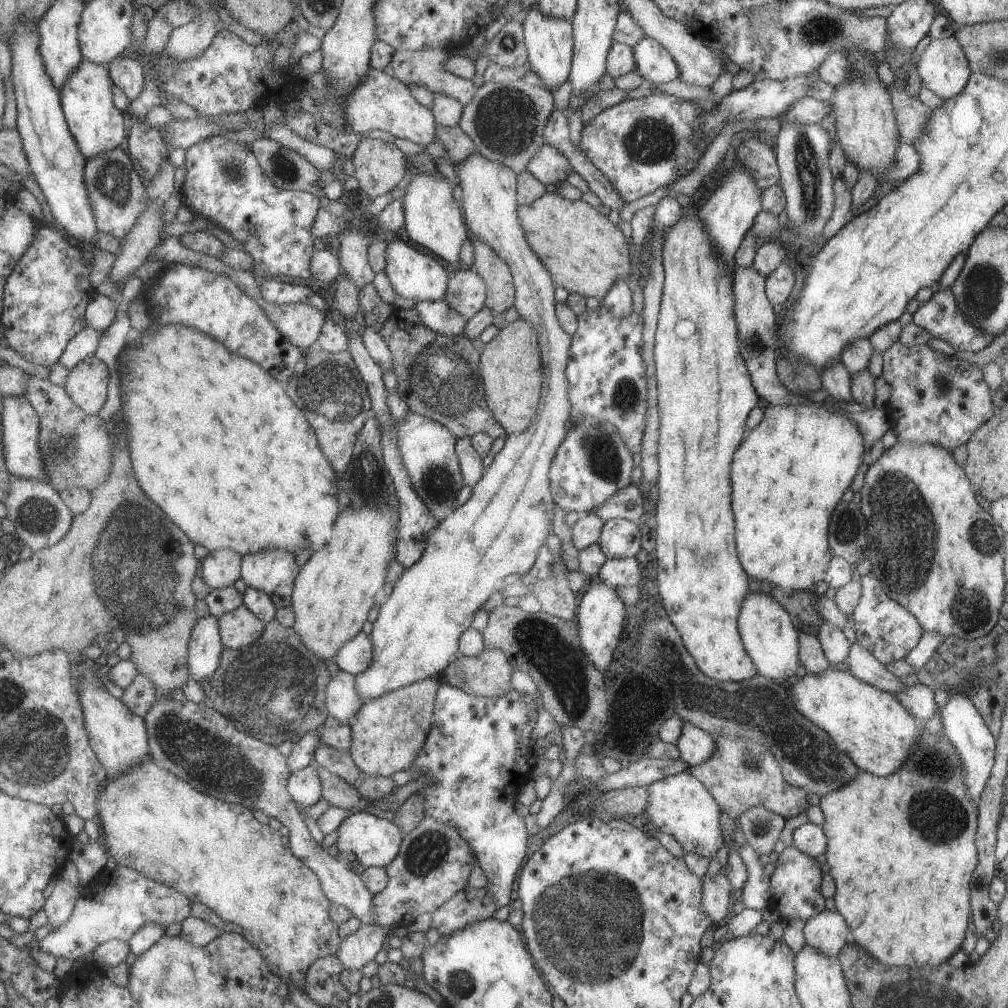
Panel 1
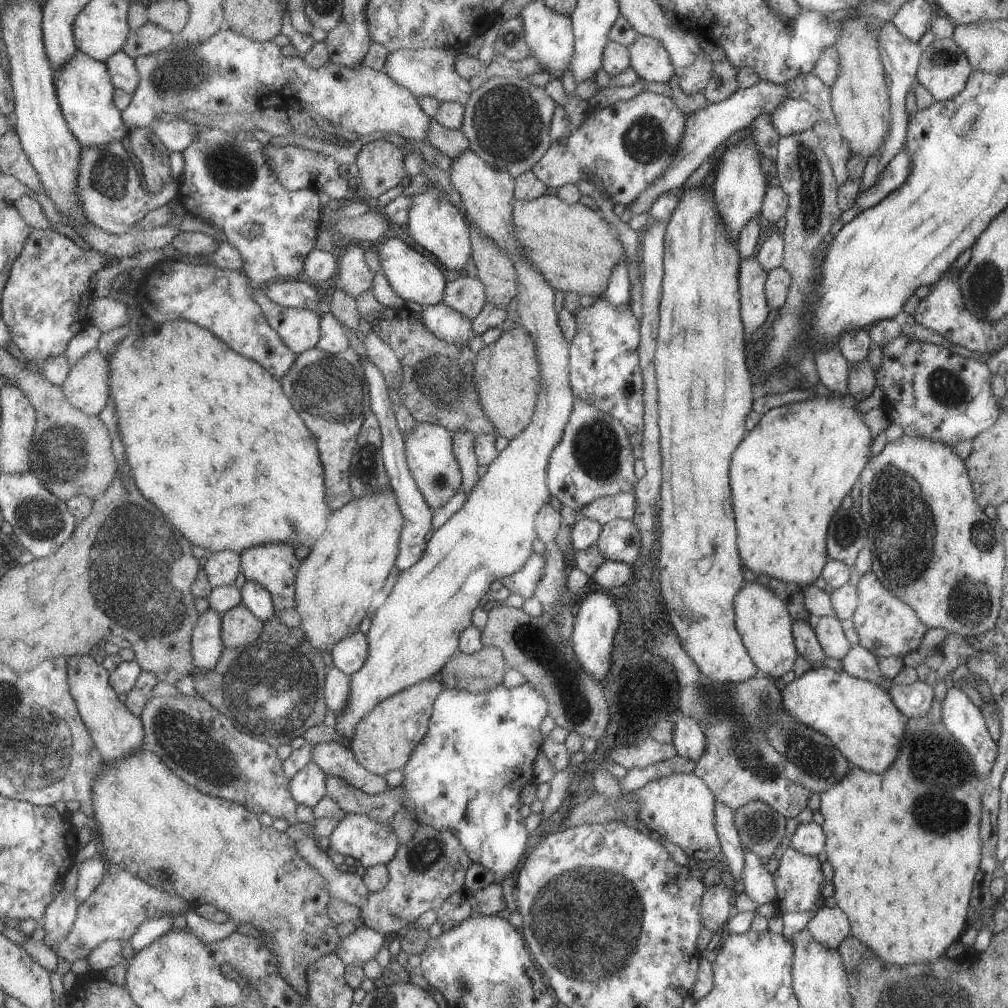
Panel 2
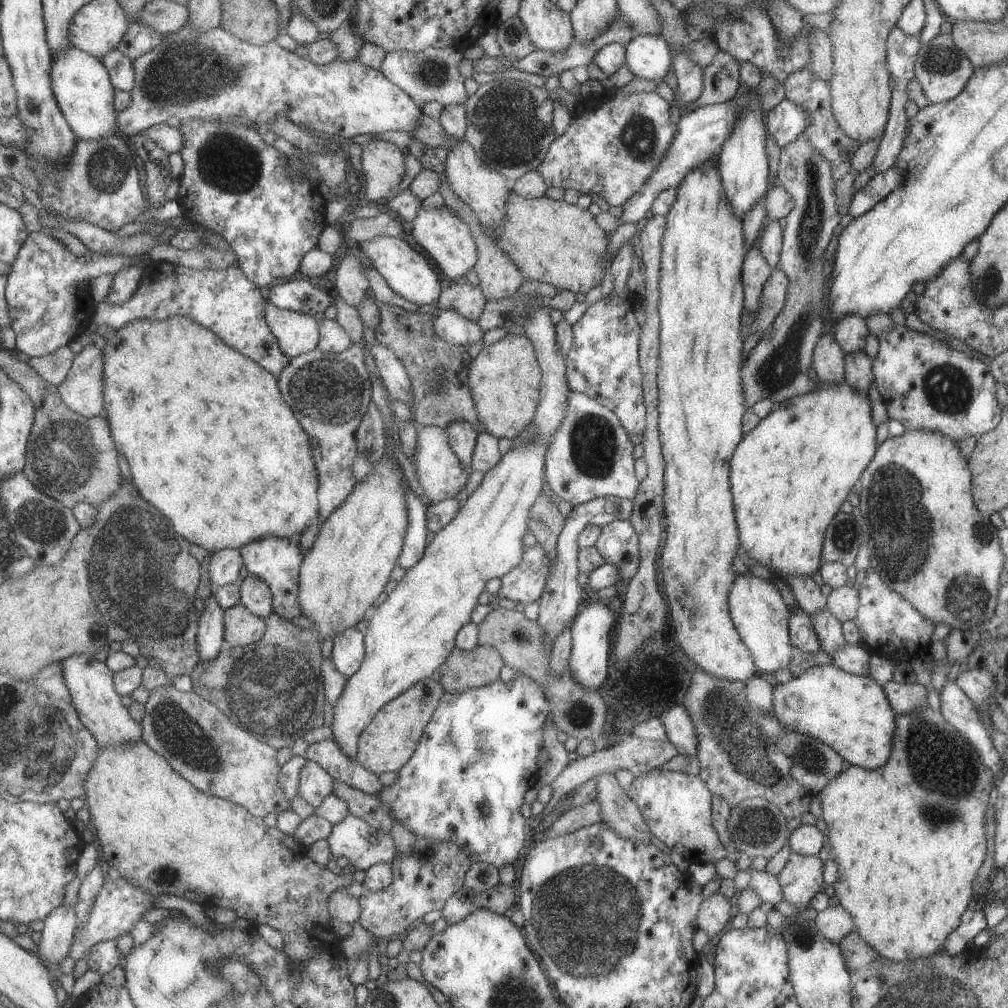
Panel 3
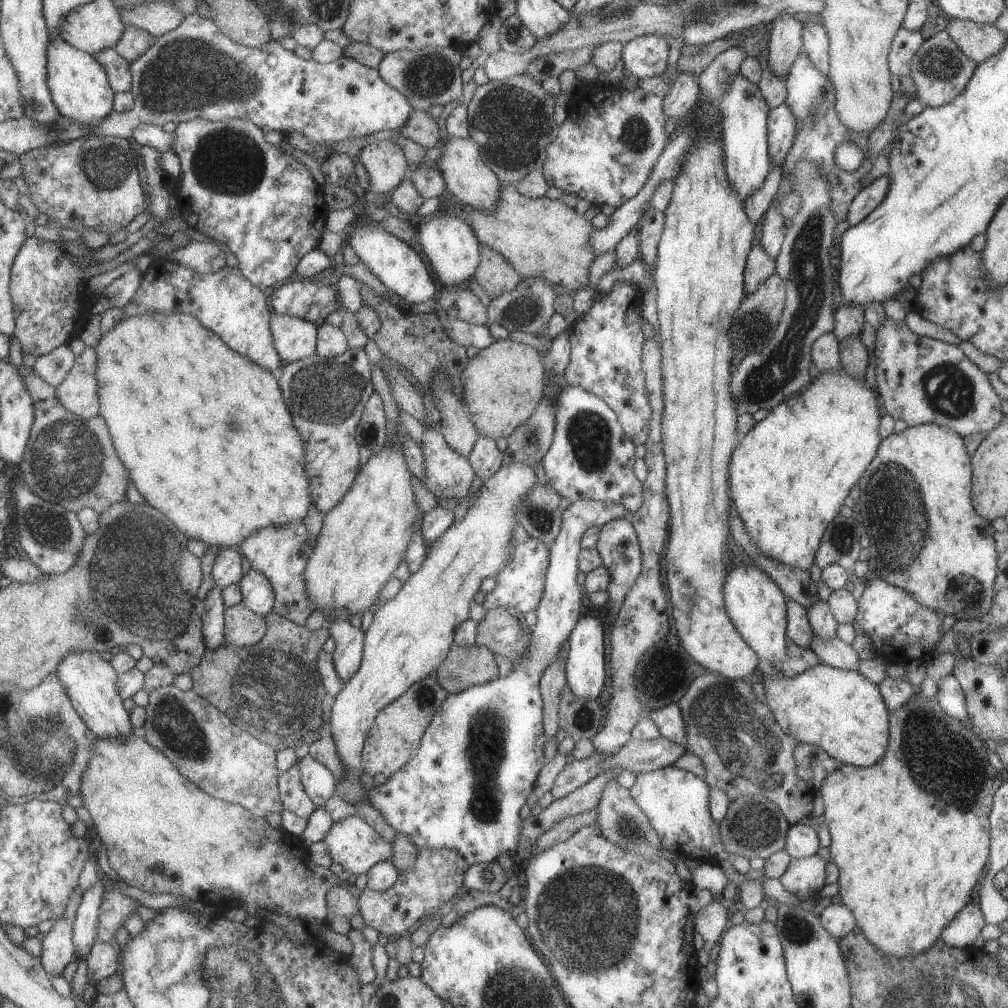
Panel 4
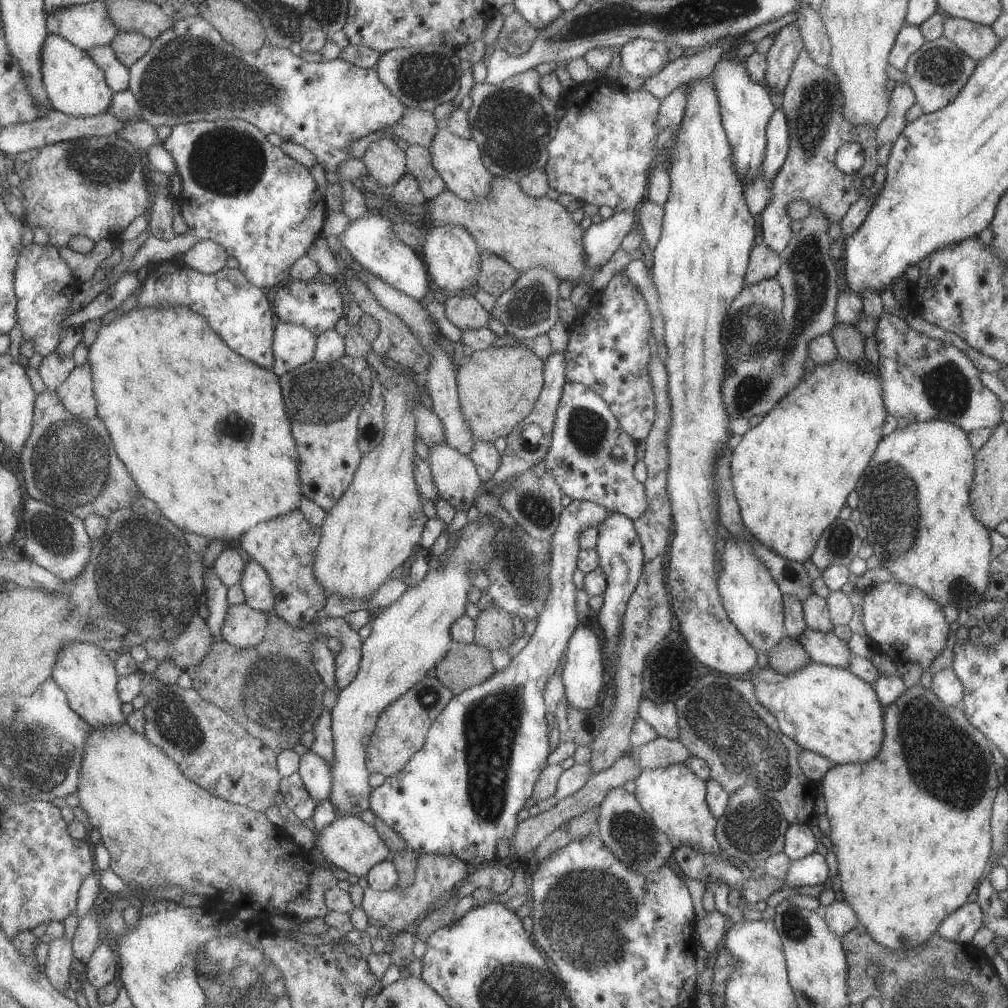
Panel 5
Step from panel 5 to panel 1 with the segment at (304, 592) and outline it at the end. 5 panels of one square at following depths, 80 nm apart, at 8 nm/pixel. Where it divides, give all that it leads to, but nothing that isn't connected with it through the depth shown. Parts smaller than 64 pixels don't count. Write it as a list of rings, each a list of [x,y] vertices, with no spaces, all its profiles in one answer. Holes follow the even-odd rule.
[[[275,548],[242,556],[240,578],[247,587],[269,596],[275,608],[291,604],[293,583],[298,573],[295,554]]]

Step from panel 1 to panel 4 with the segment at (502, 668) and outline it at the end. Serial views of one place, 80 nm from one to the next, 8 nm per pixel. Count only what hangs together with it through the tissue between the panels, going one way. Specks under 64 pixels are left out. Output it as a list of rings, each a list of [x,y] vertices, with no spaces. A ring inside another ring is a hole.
[[[453,643],[443,663],[434,671],[434,677],[448,694],[491,682],[498,678],[495,654],[483,646],[461,648]]]

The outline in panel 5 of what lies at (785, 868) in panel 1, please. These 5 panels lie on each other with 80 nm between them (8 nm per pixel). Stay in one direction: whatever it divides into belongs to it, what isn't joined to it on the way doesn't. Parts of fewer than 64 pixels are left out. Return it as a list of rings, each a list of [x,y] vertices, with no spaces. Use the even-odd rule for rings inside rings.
[[[813,853],[801,859],[789,861],[787,874],[783,879],[786,888],[819,886],[828,879],[828,868],[821,854]]]

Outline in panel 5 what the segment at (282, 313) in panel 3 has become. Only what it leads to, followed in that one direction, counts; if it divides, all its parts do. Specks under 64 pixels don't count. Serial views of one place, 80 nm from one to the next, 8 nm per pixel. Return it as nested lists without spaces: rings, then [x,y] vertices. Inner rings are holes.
[[[279,319],[273,327],[274,362],[270,370],[279,377],[314,359],[315,344],[316,337],[307,328]]]

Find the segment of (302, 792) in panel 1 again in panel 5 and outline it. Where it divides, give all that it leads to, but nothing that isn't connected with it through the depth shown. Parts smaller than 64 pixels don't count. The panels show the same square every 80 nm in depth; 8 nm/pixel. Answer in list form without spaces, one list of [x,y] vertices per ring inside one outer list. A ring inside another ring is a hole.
[[[308,751],[299,758],[297,772],[301,778],[303,788],[316,804],[329,799],[331,794],[330,766],[323,762],[317,754]]]

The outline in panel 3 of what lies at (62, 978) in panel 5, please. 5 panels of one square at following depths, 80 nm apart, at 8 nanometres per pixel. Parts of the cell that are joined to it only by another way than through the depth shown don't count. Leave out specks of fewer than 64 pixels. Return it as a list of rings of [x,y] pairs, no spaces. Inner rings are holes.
[[[75,906],[56,908],[45,920],[39,943],[39,953],[45,964],[61,964],[71,957],[70,952],[78,932]]]

